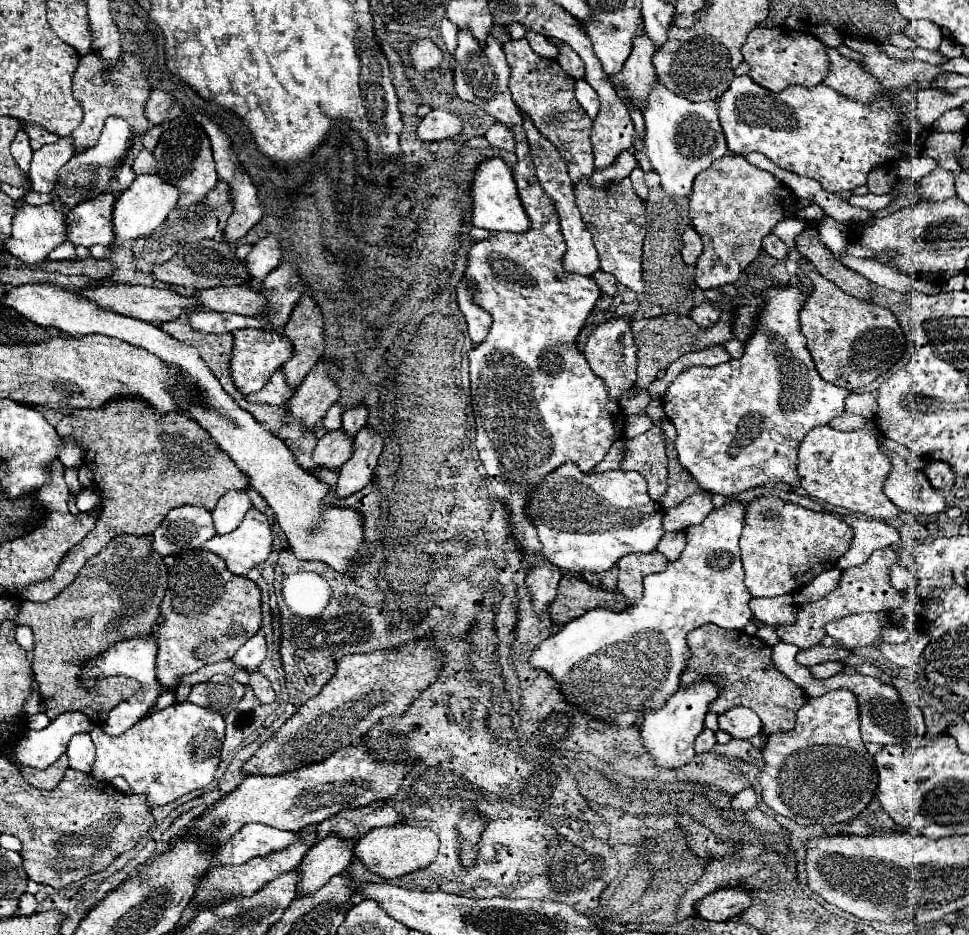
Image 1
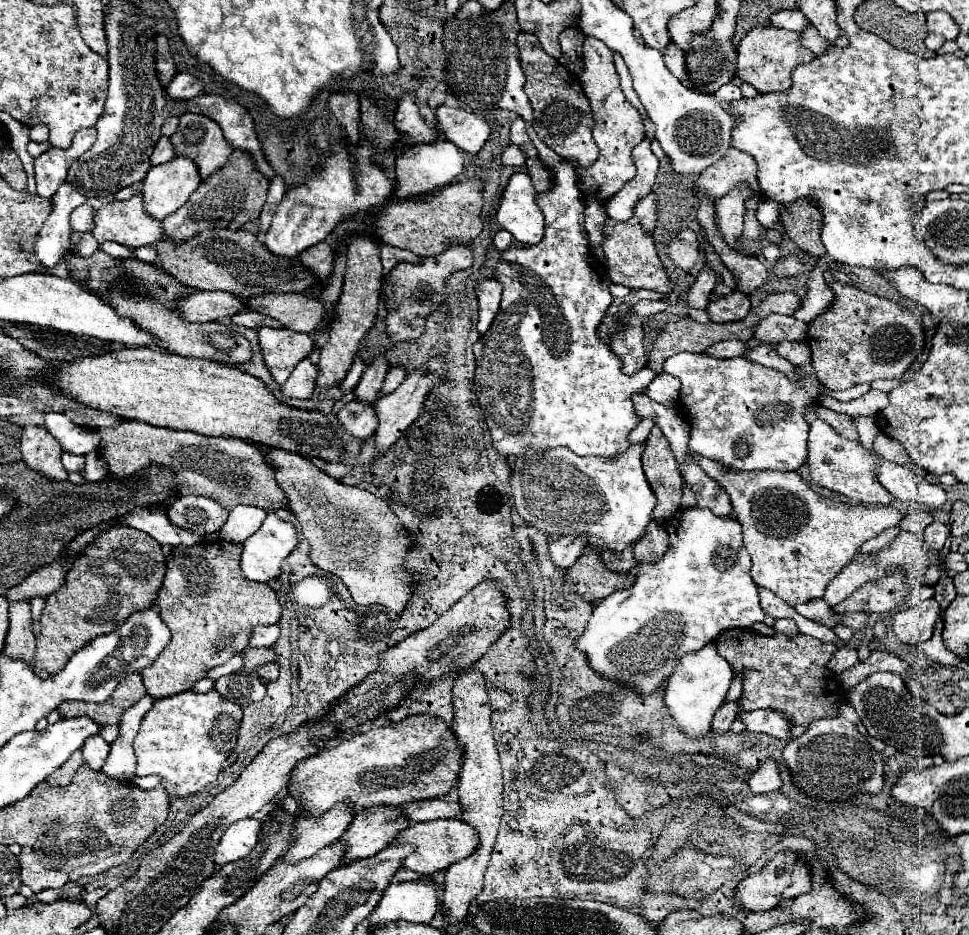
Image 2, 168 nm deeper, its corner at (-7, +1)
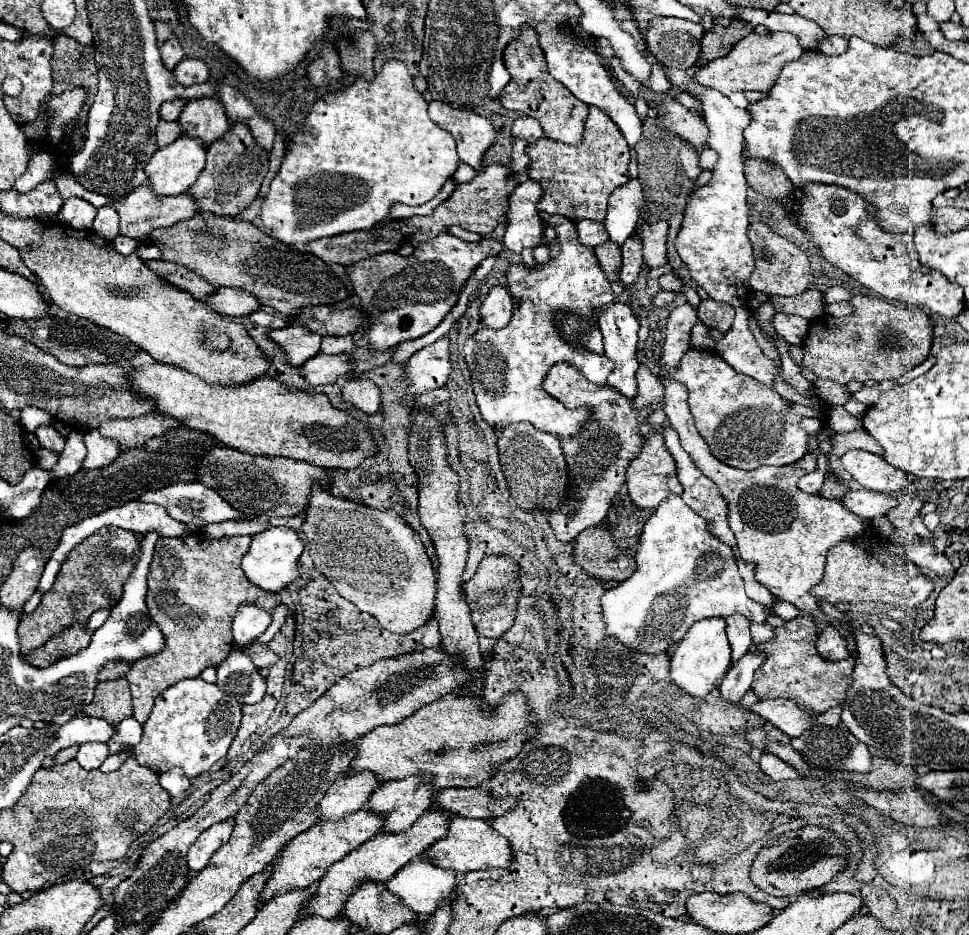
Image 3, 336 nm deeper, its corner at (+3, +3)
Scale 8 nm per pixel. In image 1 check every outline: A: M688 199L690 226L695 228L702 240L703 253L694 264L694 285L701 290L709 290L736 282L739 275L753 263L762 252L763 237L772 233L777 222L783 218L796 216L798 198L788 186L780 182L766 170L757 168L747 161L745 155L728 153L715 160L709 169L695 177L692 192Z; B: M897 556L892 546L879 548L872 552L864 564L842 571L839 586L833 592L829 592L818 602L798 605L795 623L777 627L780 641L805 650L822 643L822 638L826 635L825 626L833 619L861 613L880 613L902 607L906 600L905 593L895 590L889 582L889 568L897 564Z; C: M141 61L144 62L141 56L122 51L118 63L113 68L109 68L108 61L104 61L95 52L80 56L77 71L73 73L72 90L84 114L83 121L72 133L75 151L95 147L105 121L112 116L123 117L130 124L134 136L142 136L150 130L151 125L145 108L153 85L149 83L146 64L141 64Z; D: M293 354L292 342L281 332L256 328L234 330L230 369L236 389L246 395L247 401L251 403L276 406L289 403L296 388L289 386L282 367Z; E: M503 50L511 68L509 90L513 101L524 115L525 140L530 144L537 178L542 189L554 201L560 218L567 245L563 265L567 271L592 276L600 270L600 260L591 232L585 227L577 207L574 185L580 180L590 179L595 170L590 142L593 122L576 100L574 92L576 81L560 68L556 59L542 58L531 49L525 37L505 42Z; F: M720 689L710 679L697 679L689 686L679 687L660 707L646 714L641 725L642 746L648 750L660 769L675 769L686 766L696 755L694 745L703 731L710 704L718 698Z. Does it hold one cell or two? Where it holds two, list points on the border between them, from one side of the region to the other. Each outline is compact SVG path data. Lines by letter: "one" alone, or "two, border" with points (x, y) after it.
A: one
B: one
C: one
D: two, border (281, 368), (279, 367), (260, 389), (246, 395)
E: two, border (524, 115), (560, 153), (565, 162), (568, 176), (574, 184)
F: one

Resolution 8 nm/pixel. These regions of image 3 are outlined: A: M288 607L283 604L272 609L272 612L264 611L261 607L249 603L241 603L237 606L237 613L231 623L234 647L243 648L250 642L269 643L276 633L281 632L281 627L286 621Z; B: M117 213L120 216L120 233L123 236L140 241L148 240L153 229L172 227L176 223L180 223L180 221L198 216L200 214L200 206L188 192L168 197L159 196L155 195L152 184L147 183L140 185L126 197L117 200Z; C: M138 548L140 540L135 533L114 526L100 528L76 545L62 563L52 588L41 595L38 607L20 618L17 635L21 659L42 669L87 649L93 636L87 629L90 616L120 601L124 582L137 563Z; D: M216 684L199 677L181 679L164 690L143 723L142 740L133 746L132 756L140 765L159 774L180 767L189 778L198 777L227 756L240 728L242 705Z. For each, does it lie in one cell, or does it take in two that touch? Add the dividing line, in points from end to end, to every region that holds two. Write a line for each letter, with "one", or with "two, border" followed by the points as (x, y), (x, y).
A: two, border (270, 612), (268, 626), (255, 641)
B: one
C: two, border (86, 622), (73, 620), (41, 646), (22, 653)
D: one

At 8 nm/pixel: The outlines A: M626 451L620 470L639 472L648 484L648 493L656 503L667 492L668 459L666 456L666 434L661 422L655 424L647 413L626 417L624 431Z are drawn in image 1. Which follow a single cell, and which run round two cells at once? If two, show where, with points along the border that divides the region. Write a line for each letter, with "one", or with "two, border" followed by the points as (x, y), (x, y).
A: two, border (654, 423), (643, 433), (625, 438)

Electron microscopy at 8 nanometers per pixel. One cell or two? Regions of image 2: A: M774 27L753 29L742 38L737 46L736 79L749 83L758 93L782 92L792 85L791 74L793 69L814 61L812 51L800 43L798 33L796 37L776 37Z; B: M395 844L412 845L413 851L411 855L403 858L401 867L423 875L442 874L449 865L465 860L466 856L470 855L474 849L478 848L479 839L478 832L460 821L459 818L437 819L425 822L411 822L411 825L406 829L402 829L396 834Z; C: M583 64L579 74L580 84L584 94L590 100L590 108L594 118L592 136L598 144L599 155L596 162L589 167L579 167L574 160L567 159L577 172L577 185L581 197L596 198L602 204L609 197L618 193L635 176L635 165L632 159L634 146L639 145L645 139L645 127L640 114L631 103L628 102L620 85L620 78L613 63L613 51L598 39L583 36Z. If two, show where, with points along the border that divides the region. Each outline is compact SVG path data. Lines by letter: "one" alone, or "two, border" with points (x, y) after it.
A: one
B: one
C: one

